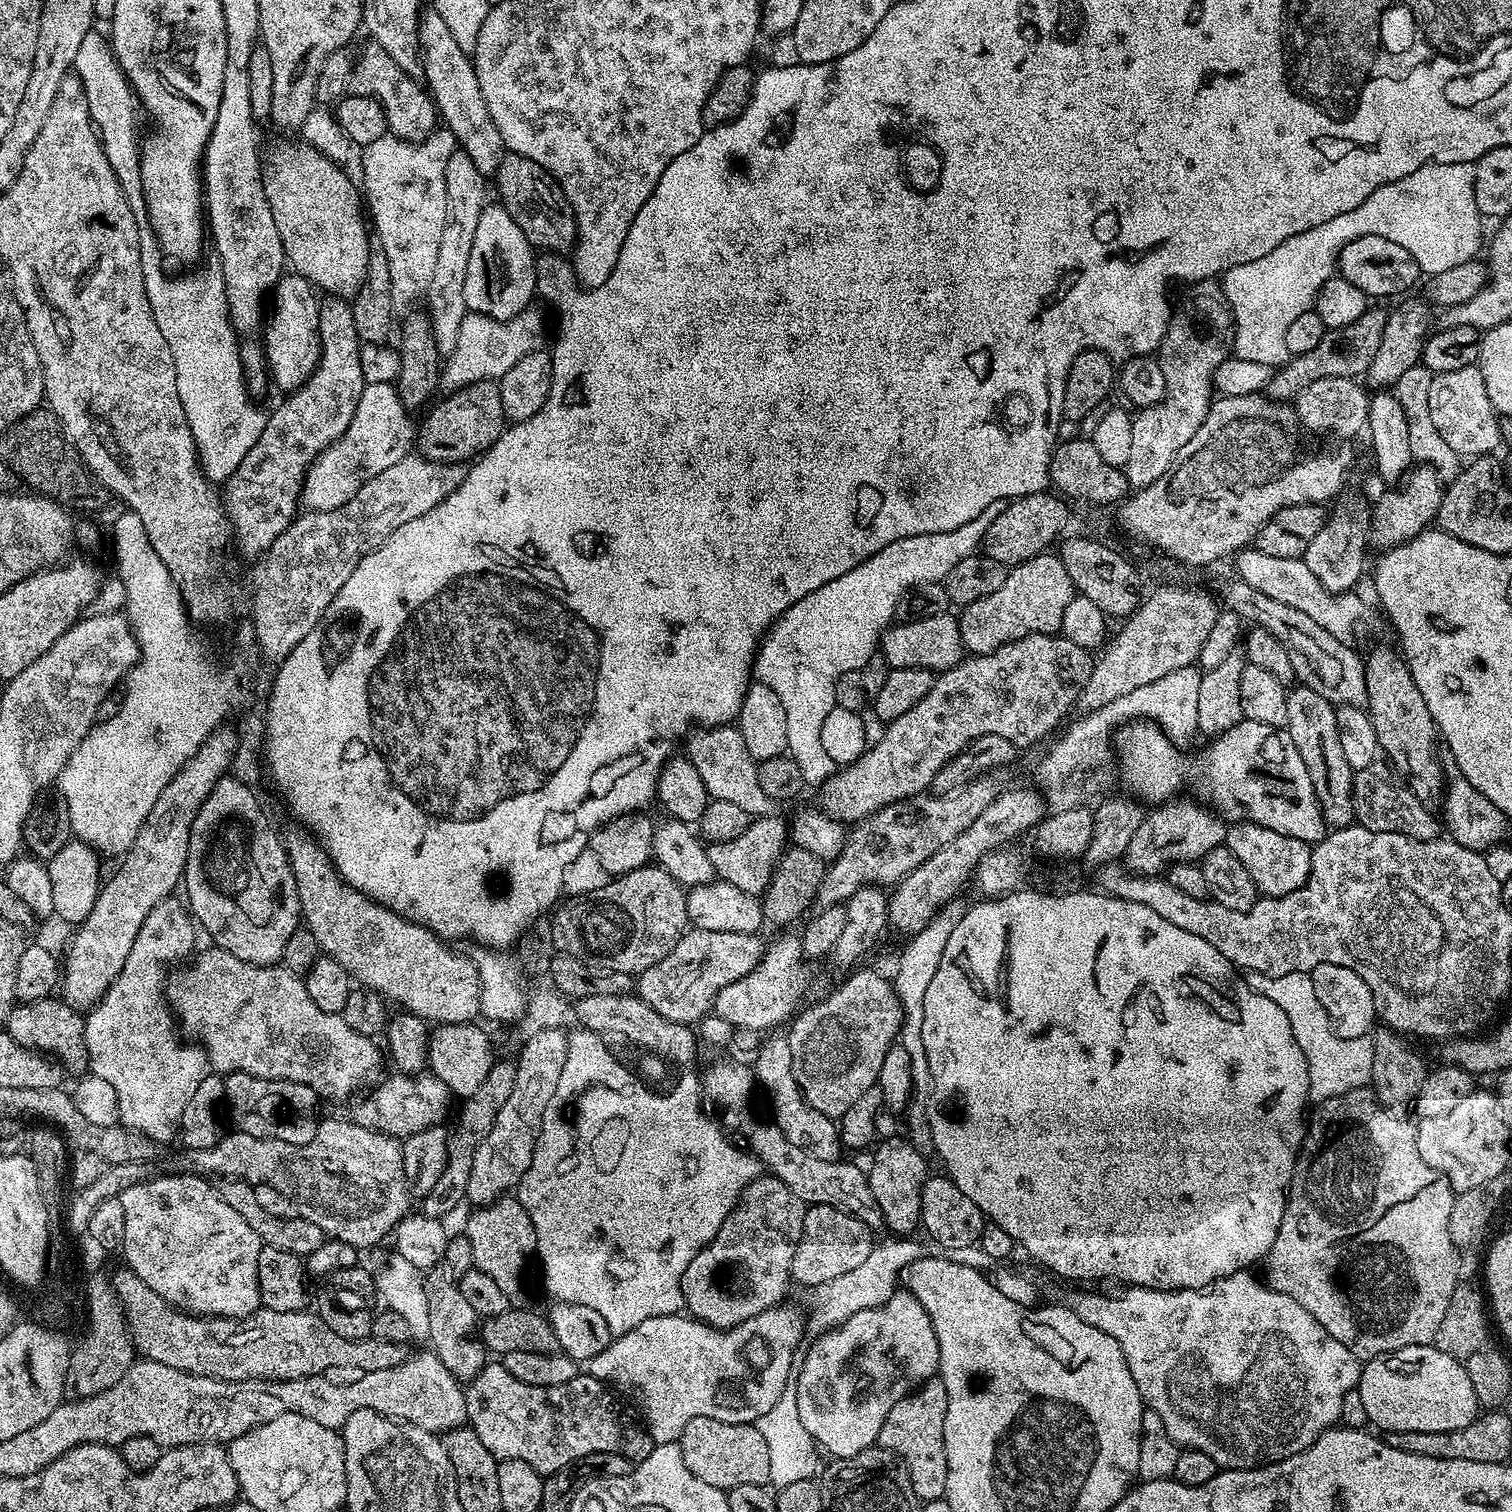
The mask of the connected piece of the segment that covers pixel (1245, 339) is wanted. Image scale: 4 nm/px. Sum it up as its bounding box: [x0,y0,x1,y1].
[1222,163,1482,369]

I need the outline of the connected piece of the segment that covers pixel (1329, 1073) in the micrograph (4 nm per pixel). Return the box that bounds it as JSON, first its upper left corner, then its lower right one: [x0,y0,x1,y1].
[1246,972,1374,1101]

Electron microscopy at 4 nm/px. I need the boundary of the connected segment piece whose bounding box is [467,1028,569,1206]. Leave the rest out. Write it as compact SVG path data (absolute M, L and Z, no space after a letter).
M561 1028L536 1032L521 1049L515 1061L514 1087L510 1090L510 1097L506 1098L482 1146L478 1146L478 1154L474 1154L467 1194L473 1205L492 1204L500 1195L509 1193L519 1185L523 1174L530 1168L544 1116L558 1090L558 1081L568 1054L568 1035Z

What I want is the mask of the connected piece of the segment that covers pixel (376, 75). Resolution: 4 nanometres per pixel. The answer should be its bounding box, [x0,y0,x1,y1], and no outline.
[347,42,437,142]

